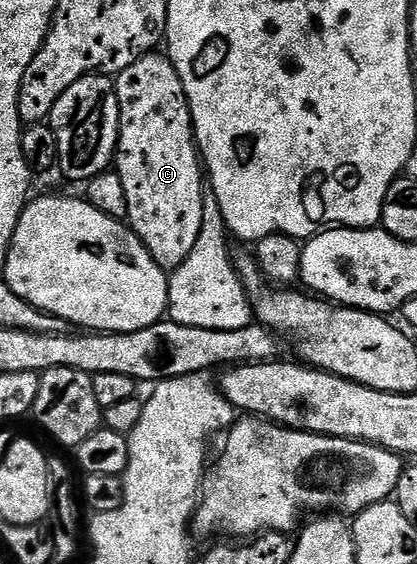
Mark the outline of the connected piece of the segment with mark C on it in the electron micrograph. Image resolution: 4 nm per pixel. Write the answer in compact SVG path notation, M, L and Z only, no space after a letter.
M148 53L134 59L133 62L123 71L118 72L115 79L115 92L119 102L119 144L115 146L115 158L113 160L113 170L119 174L121 181L125 185L125 201L127 202L126 222L129 224L140 241L149 249L153 261L157 261L159 268L165 272L172 272L178 269L181 261L189 257L193 249L193 244L197 241L201 233L201 213L203 212L203 193L205 190L205 168L201 162L199 148L195 141L195 128L191 126L191 106L187 104L187 98L181 85L181 77L177 69L171 64L170 59L163 53Z

